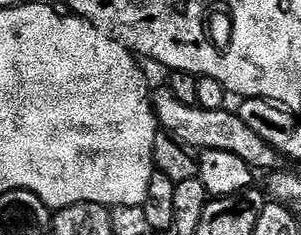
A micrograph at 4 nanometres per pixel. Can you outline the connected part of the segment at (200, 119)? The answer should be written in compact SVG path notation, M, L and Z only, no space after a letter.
M161 88L152 93L152 106L155 110L156 121L160 127L175 141L182 143L188 149L201 151L213 150L230 152L249 164L254 171L275 172L283 164L282 155L266 144L259 136L254 135L246 128L234 111L227 108L207 110L196 105L189 106L176 101L172 92L167 88Z

